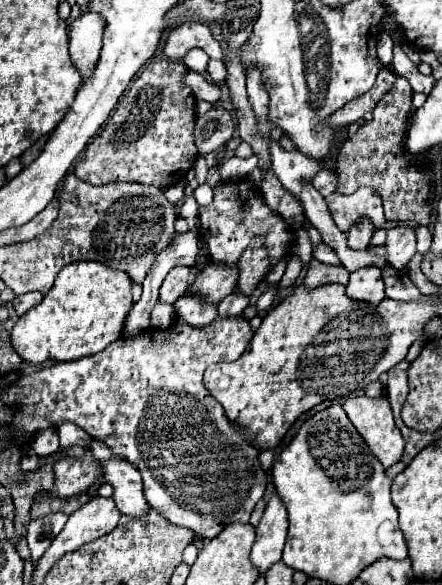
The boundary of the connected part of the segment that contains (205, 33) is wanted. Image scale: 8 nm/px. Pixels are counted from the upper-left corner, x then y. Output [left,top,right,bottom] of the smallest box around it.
[165,21,223,59]

